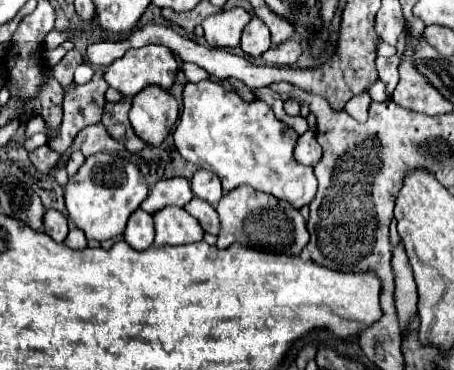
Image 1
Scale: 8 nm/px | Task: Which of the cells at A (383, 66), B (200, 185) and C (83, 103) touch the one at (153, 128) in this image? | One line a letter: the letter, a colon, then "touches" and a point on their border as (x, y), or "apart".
A: apart
B: apart
C: apart

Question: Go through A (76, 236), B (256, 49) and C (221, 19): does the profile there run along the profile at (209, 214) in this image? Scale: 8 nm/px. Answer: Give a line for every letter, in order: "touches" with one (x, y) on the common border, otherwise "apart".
A: apart
B: apart
C: apart

